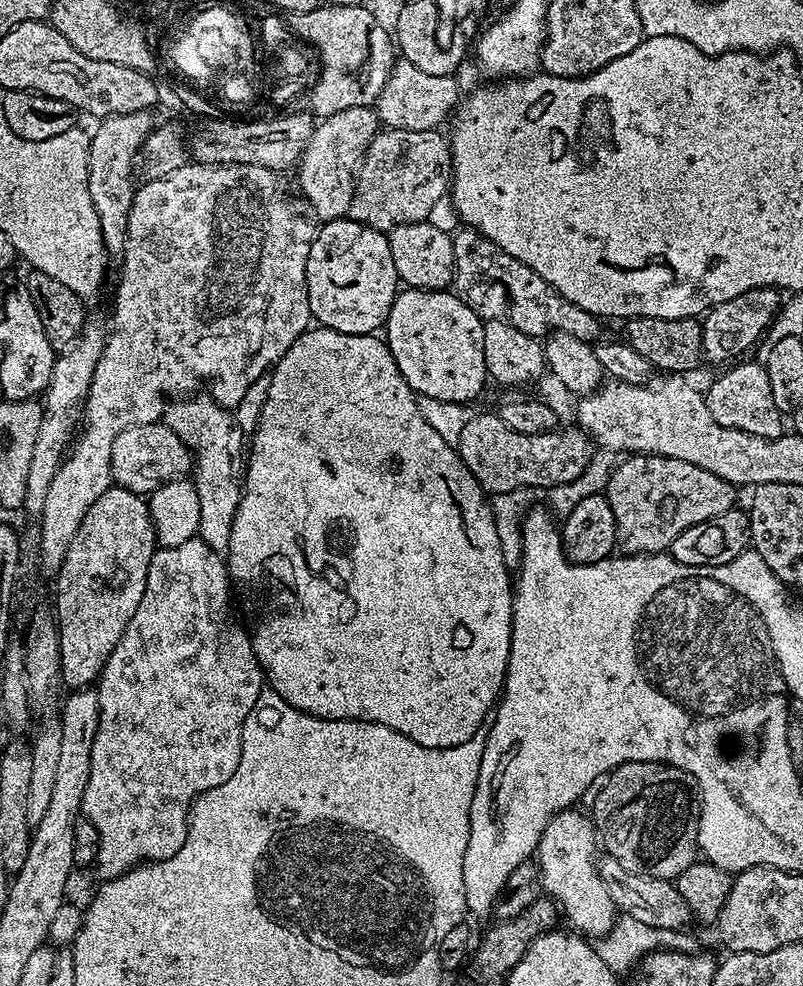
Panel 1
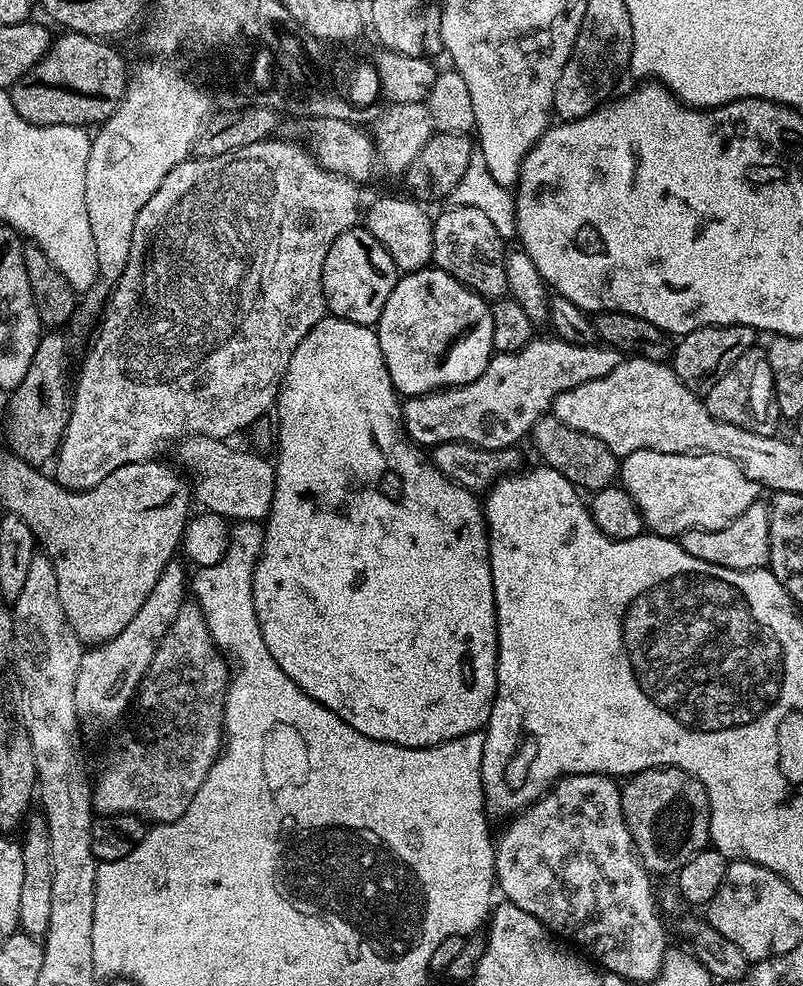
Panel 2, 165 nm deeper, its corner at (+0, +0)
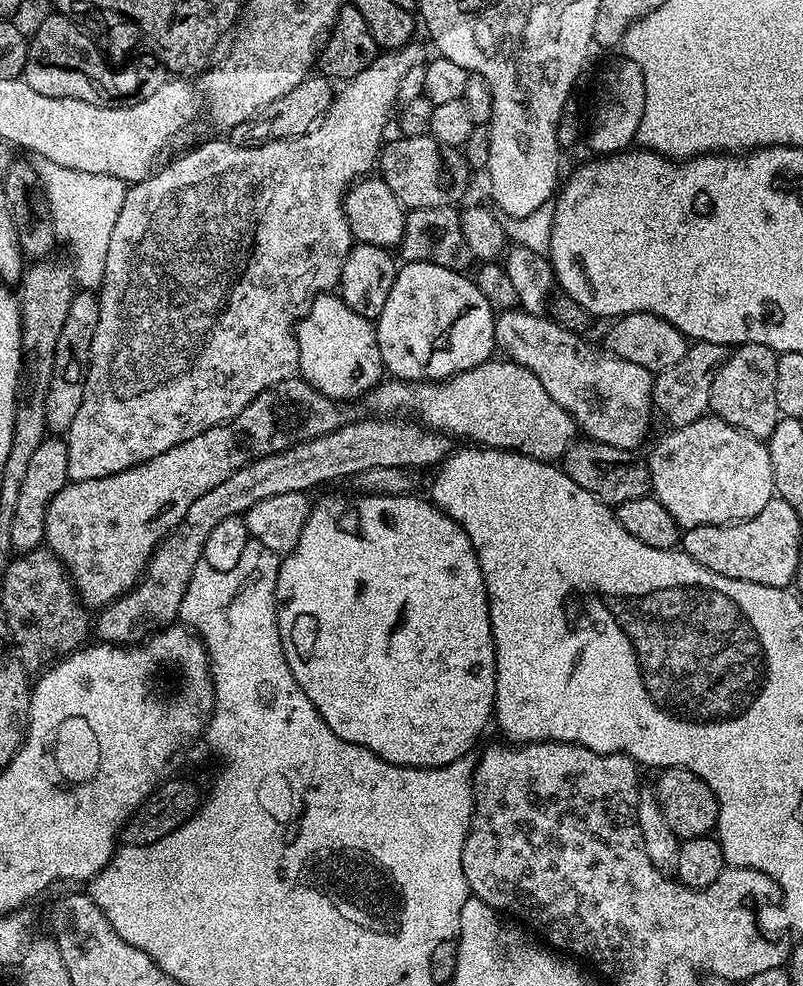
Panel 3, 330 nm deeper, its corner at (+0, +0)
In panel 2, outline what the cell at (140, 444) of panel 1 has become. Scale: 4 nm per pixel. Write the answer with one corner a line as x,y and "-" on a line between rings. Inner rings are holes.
198,435
183,437
175,445
179,467
194,481
195,503
229,522
267,521
274,502
276,465
271,459
263,460
259,451
243,452
230,445
228,440

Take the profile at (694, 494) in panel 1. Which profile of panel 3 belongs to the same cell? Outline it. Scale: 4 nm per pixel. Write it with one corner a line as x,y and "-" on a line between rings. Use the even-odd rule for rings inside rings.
705,414
694,422
679,425
669,436
656,444
652,457
647,457
648,473
652,475
651,495
656,497
672,517
680,523
681,529
711,524
735,524
737,520
749,520
774,499
776,483
767,443
756,440
750,434
730,426
717,416

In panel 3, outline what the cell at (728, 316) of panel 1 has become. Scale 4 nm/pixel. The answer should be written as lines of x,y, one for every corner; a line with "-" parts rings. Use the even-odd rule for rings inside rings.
705,340
693,343
686,350
682,362
674,362
664,372
655,373
652,382
652,402
657,413
660,412
672,423
672,426
689,424
709,411
710,386
718,370
728,361
729,345
715,344

